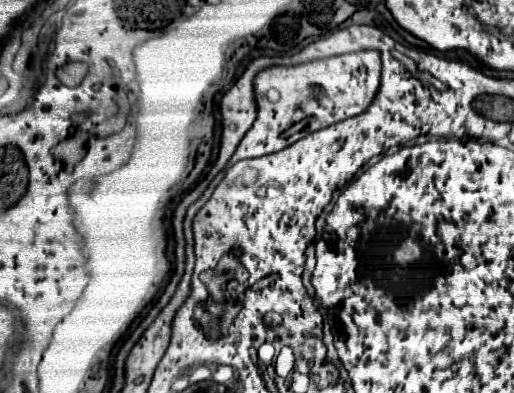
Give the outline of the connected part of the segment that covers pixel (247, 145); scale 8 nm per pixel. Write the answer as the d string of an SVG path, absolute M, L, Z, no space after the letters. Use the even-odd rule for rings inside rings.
M359 50L353 54L341 54L333 58L313 60L299 66L273 66L257 74L255 92L259 114L251 130L241 140L229 164L243 158L257 158L279 152L299 138L327 128L345 118L353 118L367 110L381 86L381 52ZM319 86L321 94L315 96L313 88Z

